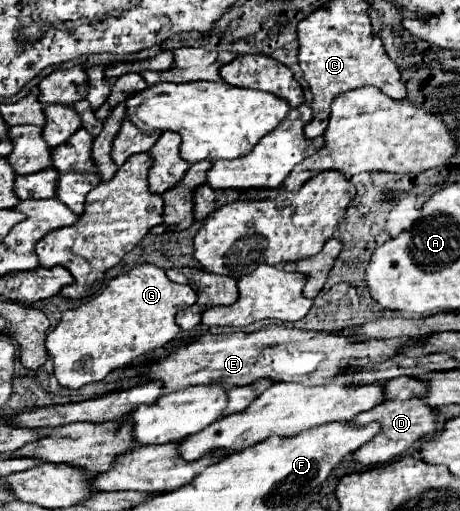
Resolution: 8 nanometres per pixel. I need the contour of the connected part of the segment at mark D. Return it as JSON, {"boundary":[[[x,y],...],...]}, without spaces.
{"boundary":[[[397,377],[383,385],[383,393],[385,393],[385,399],[379,405],[375,405],[371,411],[359,413],[353,419],[355,427],[369,425],[369,423],[381,425],[381,431],[377,433],[377,437],[373,437],[371,441],[367,441],[367,445],[361,445],[361,449],[355,451],[355,461],[361,465],[389,463],[391,459],[401,455],[405,449],[409,449],[417,439],[435,433],[435,423],[437,423],[435,411],[427,407],[421,397],[425,393],[425,385],[421,381],[411,379],[411,377]]]}

